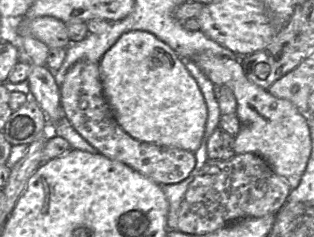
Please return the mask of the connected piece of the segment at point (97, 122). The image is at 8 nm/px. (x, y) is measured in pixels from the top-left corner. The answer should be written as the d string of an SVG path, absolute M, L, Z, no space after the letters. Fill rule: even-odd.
M89 60L76 62L67 72L60 86L60 101L73 128L99 153L122 162L159 185L185 180L196 165L195 153L141 142L127 134L116 121L106 100L99 63Z

